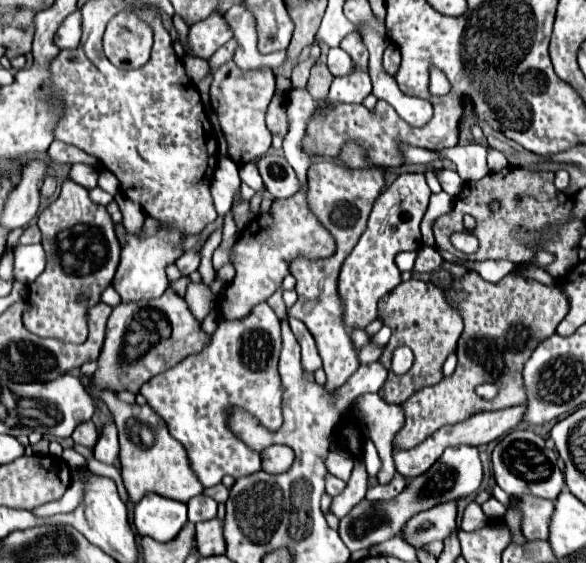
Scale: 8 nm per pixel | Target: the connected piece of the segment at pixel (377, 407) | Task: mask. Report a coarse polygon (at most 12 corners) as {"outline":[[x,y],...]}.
{"outline":[[364,394],[356,418],[380,452],[380,484],[394,478],[392,442],[404,426],[404,408]]}

